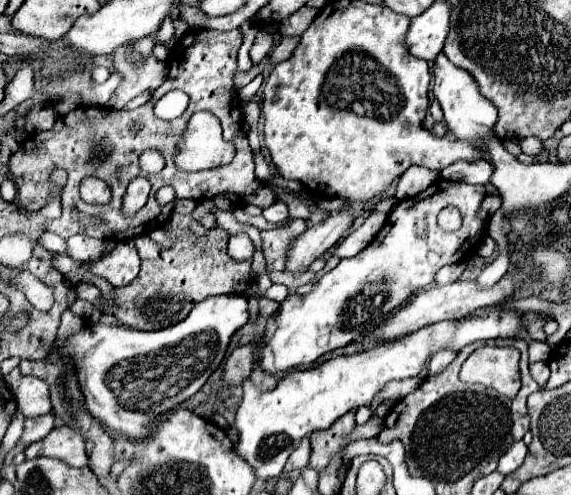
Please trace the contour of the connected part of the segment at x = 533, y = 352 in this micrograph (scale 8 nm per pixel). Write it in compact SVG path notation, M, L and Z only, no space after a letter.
M530 343L530 361L546 361L550 357L550 347L546 343Z

